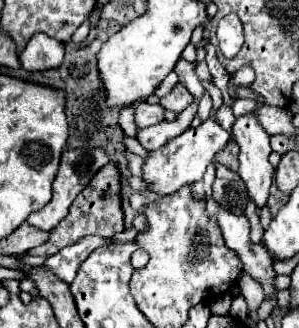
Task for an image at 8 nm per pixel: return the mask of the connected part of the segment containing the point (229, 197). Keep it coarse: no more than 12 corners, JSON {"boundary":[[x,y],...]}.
{"boundary":[[217,166],[213,194],[235,214],[249,194],[239,174]]}

